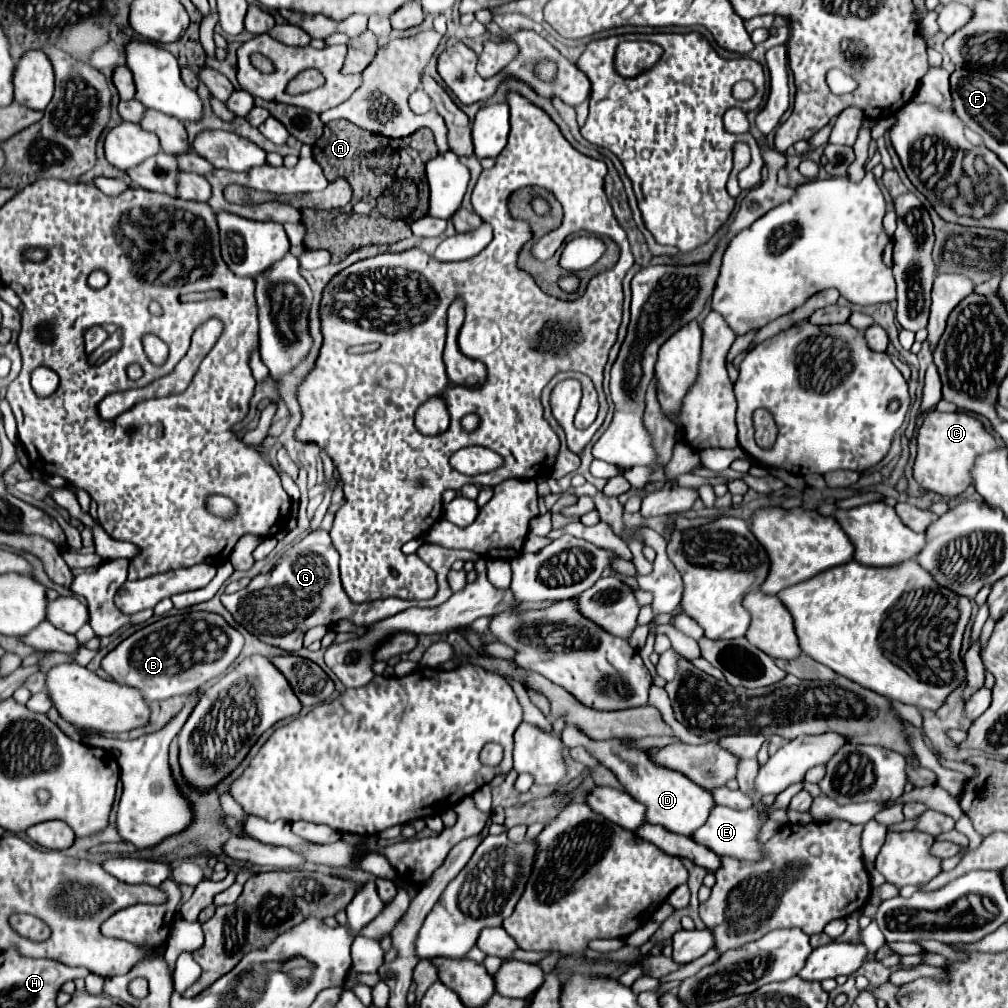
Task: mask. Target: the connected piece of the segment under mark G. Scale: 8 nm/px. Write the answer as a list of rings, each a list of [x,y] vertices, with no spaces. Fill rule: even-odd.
[[[312,531],[300,543],[292,545],[282,555],[282,559],[278,561],[278,565],[272,571],[254,577],[250,581],[250,585],[240,589],[238,593],[222,595],[222,599],[226,599],[226,603],[222,603],[222,605],[232,613],[234,621],[238,625],[242,625],[248,633],[252,633],[262,643],[296,653],[302,645],[302,635],[314,625],[326,625],[326,627],[330,625],[332,627],[342,619],[350,619],[354,625],[370,627],[386,617],[392,617],[392,615],[408,609],[410,605],[416,605],[416,607],[442,605],[452,595],[452,589],[446,581],[446,575],[448,575],[452,563],[458,559],[470,559],[470,561],[478,559],[478,555],[472,551],[444,549],[440,545],[430,545],[430,543],[420,545],[420,549],[416,553],[424,559],[424,563],[428,563],[428,567],[436,573],[436,579],[440,581],[438,593],[430,601],[402,601],[402,599],[390,597],[390,599],[378,599],[378,601],[362,603],[362,605],[352,603],[340,585],[340,571],[338,571],[340,557],[338,557],[336,547],[332,545],[330,535],[326,531]]]

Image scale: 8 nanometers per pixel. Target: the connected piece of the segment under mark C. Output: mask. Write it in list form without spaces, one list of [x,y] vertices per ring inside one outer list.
[[[930,411],[918,431],[916,443],[918,453],[914,459],[914,479],[922,489],[938,493],[942,497],[962,495],[968,489],[968,485],[972,485],[970,471],[974,467],[974,459],[998,447],[996,439],[984,429],[984,425],[966,411],[956,413]]]

